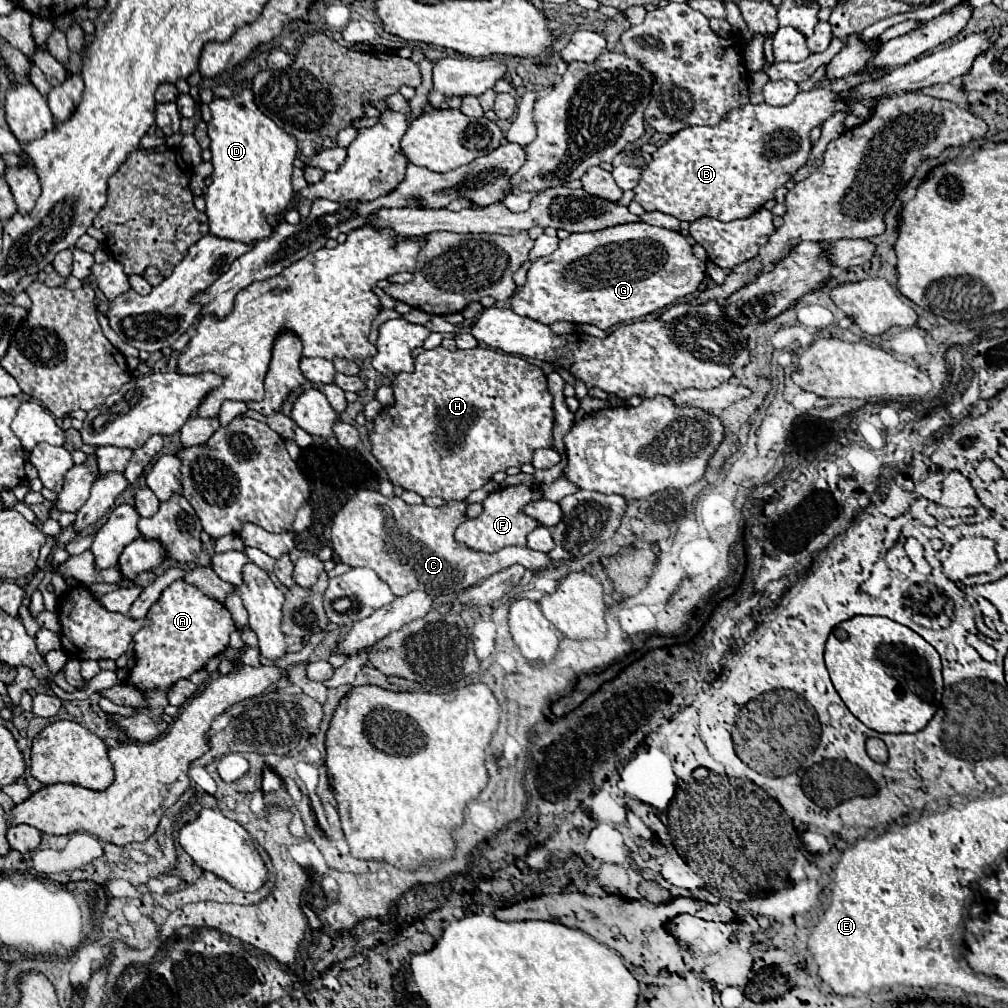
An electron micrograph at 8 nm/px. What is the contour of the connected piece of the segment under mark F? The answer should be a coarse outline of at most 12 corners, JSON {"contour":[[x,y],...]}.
{"contour":[[537,484],[491,492],[483,512],[455,530],[455,540],[493,554],[525,546],[543,524],[523,506],[541,498]]}

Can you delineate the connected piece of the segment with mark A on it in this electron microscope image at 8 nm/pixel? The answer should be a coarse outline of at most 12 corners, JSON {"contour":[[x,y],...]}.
{"contour":[[175,580],[133,636],[125,684],[147,706],[109,714],[137,742],[167,730],[169,688],[229,646],[221,602]]}

